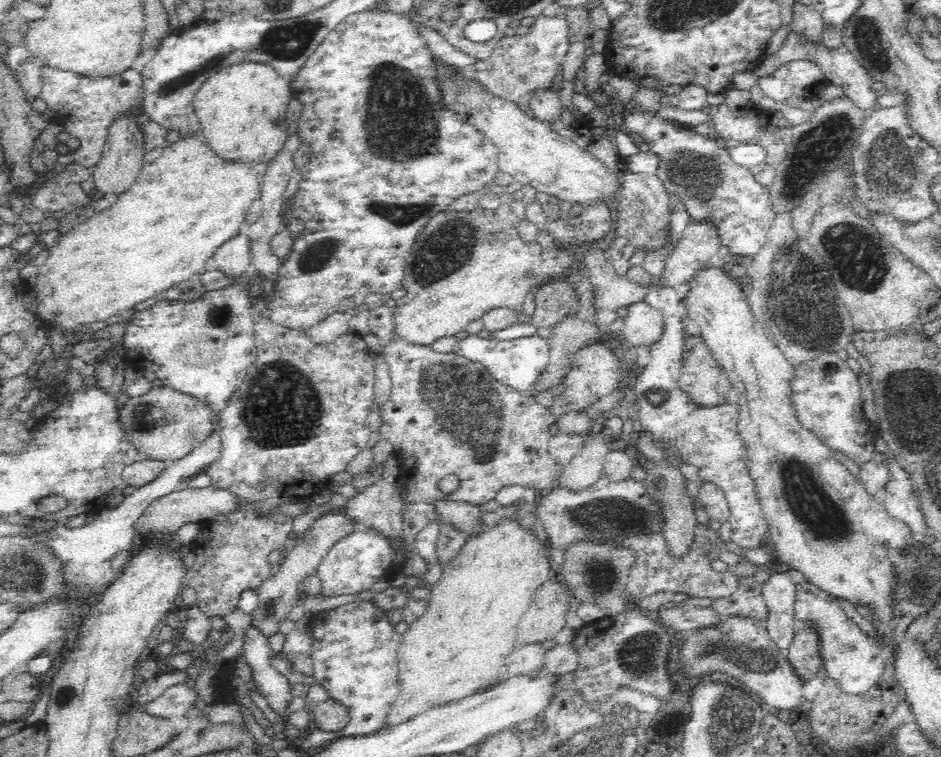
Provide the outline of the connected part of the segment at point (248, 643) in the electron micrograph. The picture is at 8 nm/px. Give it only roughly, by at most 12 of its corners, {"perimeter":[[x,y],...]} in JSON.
{"perimeter":[[246,626],[242,657],[278,716],[290,710],[292,684],[272,665],[268,637]]}

